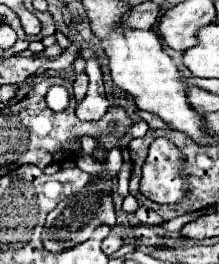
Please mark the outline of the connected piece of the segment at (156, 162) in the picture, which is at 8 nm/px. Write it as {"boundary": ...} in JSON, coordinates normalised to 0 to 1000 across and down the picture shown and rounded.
{"boundary":[[[712,527],[648,633],[639,731],[726,773],[813,769],[854,739],[849,678],[826,659],[836,625],[840,602],[785,534]]]}

